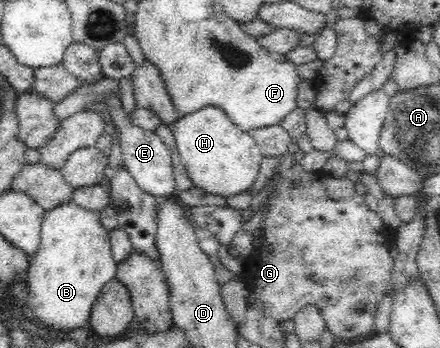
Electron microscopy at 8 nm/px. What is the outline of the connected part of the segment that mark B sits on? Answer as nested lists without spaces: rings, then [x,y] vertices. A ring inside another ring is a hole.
[[[71,201],[58,203],[45,212],[39,250],[29,257],[29,293],[25,299],[27,313],[33,315],[33,321],[39,327],[49,325],[57,331],[86,328],[95,299],[101,294],[103,286],[116,279],[117,264],[112,257],[110,231],[99,220],[99,213],[100,211],[83,208],[81,204],[77,205]]]

